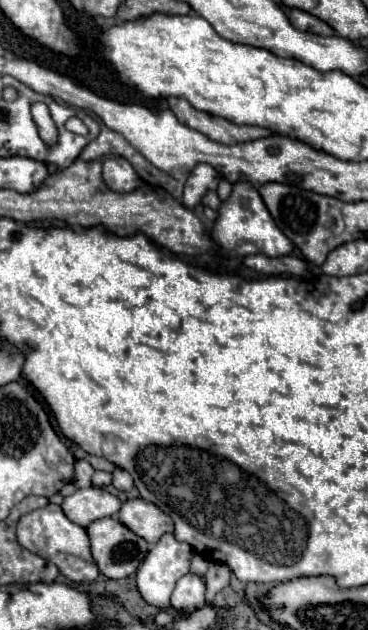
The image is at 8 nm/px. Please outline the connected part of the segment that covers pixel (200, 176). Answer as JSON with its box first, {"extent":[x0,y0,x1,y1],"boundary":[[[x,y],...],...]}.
{"extent":[181,163,219,209],"boundary":[[[199,163],[187,183],[185,183],[185,189],[183,189],[183,197],[181,197],[181,203],[187,205],[189,209],[193,209],[195,205],[201,203],[201,197],[211,191],[211,189],[217,189],[219,185],[219,175],[217,171],[211,167],[211,165],[205,165],[205,163]]]}

